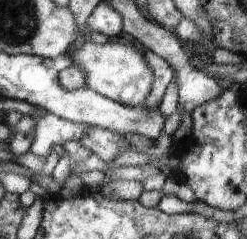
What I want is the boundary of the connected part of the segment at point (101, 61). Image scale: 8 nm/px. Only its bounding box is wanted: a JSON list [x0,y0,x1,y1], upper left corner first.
[63,43,154,106]

